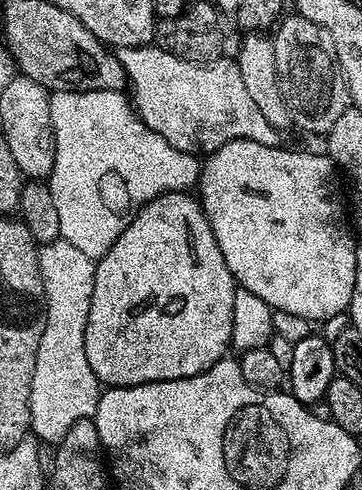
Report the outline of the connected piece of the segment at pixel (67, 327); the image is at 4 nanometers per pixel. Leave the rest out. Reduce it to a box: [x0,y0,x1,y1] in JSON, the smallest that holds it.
[30,238,101,445]

